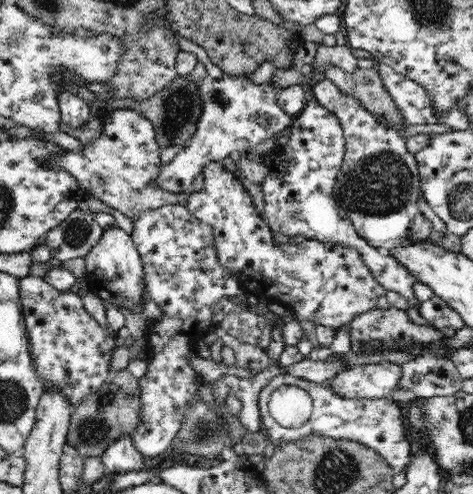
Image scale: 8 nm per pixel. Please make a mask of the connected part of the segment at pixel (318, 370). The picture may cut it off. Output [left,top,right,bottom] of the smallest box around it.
[286,358,348,383]

